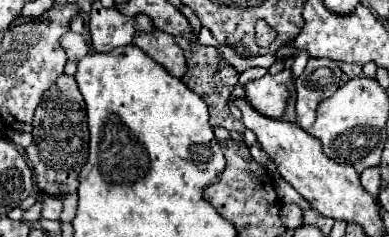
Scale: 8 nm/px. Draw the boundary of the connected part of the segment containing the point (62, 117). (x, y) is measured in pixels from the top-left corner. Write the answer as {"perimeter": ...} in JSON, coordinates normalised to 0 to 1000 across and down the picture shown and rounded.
{"perimeter":[[[157,308],[131,359],[131,384],[116,384],[105,435],[90,460],[85,494],[85,603],[69,620],[69,679],[90,730],[90,772],[100,806],[157,831],[193,814],[203,781],[203,722],[224,662],[229,620],[229,544],[224,544],[224,460],[213,401],[193,350],[193,325]]]}

